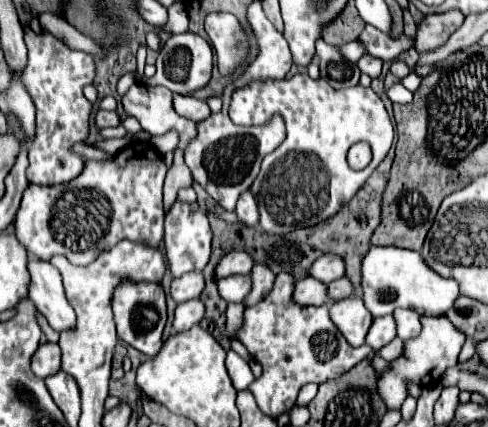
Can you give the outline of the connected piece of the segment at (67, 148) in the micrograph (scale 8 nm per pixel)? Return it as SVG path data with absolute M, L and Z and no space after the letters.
M25 25L23 31L25 31L25 45L29 49L29 61L25 69L19 73L19 81L21 85L25 85L29 97L33 97L33 103L37 109L35 137L27 139L27 149L29 149L27 179L29 183L35 183L35 185L65 185L67 181L73 181L75 177L79 177L85 165L85 157L75 153L73 147L77 143L87 143L87 137L89 137L89 119L91 119L93 105L85 99L83 87L93 83L95 79L95 59L85 51L67 47L61 39L57 39L45 29L41 29L41 33L35 33L29 25Z

